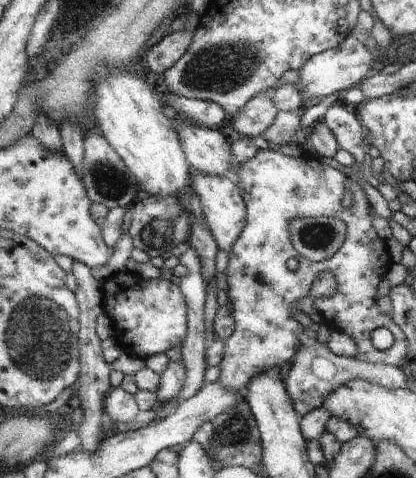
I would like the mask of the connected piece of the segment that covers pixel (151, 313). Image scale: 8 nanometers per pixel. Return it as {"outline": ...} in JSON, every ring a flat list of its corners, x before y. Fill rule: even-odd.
{"outline":[[129,271,122,274,115,274,113,278,103,281,104,284,104,306,106,314,113,318,115,326,115,336,123,334,122,348,133,346,139,348,137,358,146,360,155,354,165,354,171,348,182,348,184,341,188,338,188,305,183,295,182,288,173,284,165,278,143,279]]}

